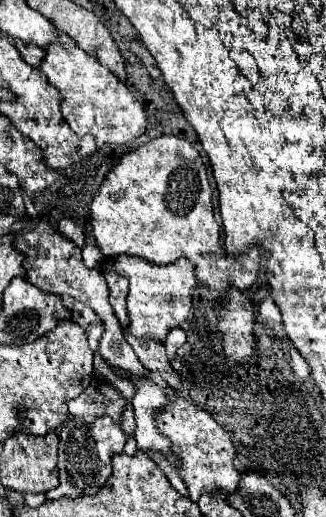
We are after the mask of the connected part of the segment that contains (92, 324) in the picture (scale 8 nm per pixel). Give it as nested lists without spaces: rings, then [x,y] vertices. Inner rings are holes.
[[[62,296],[62,304],[72,310],[70,312],[70,320],[78,322],[78,326],[82,326],[88,332],[90,348],[94,352],[98,352],[98,344],[100,344],[100,338],[104,334],[104,326],[102,326],[102,320],[98,318],[98,314],[90,306],[86,306],[86,304],[82,304],[82,302],[74,300],[74,298]]]

